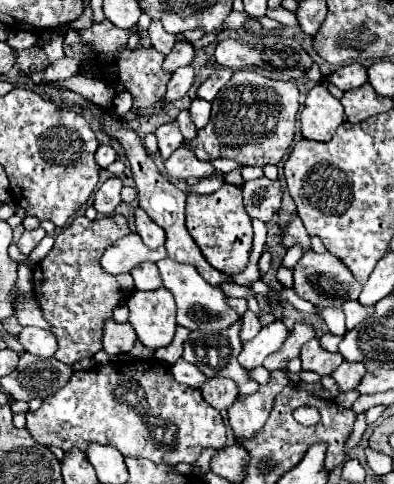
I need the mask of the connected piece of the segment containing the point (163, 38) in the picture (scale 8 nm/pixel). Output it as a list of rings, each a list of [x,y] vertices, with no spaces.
[[[151,24],[149,26],[149,36],[151,36],[151,44],[157,52],[161,54],[169,54],[173,44],[175,44],[175,36],[167,34],[159,24]]]

